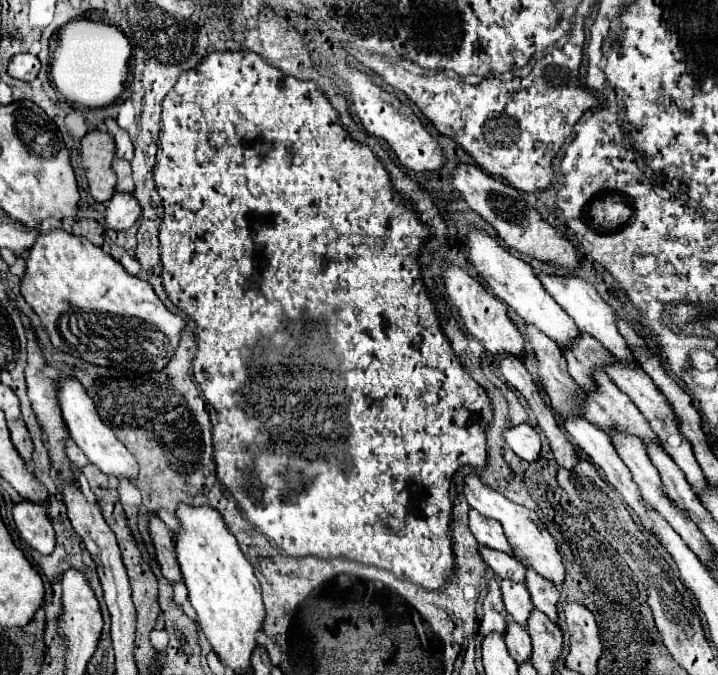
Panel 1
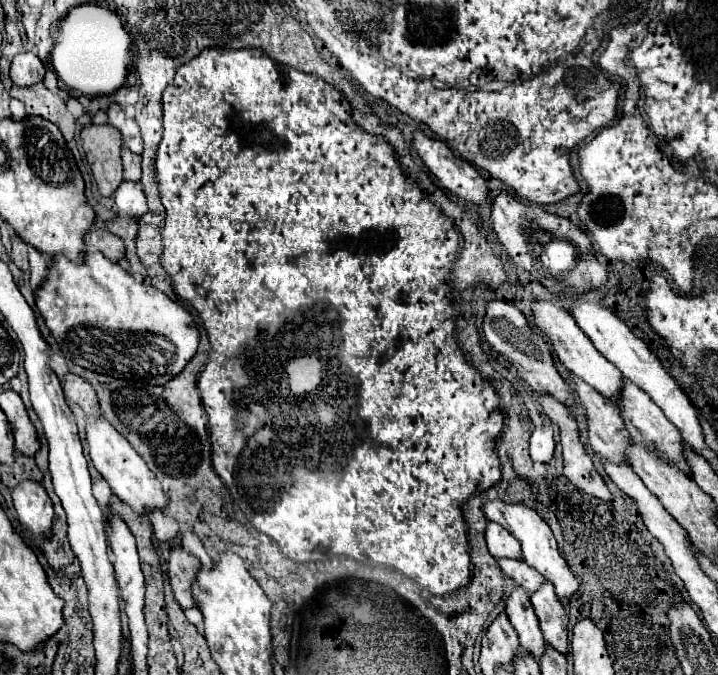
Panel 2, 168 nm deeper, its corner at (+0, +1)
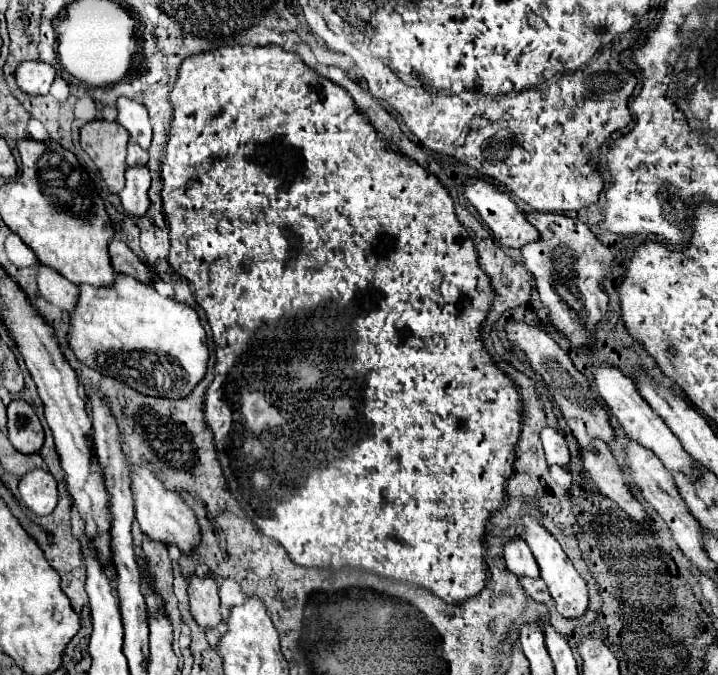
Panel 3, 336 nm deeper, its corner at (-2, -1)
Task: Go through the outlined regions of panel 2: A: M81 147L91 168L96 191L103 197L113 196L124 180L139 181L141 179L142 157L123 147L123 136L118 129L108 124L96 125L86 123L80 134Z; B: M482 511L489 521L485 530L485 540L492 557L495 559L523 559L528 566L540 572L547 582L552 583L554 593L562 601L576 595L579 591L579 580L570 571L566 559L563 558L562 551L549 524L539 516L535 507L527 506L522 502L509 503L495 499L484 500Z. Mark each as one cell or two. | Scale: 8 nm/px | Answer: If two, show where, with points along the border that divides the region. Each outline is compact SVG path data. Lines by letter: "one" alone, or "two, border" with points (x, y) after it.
A: two, border (122, 146), (120, 148), (120, 159), (122, 162), (122, 176), (124, 178)
B: two, border (489, 522), (499, 523), (518, 540), (523, 558)

